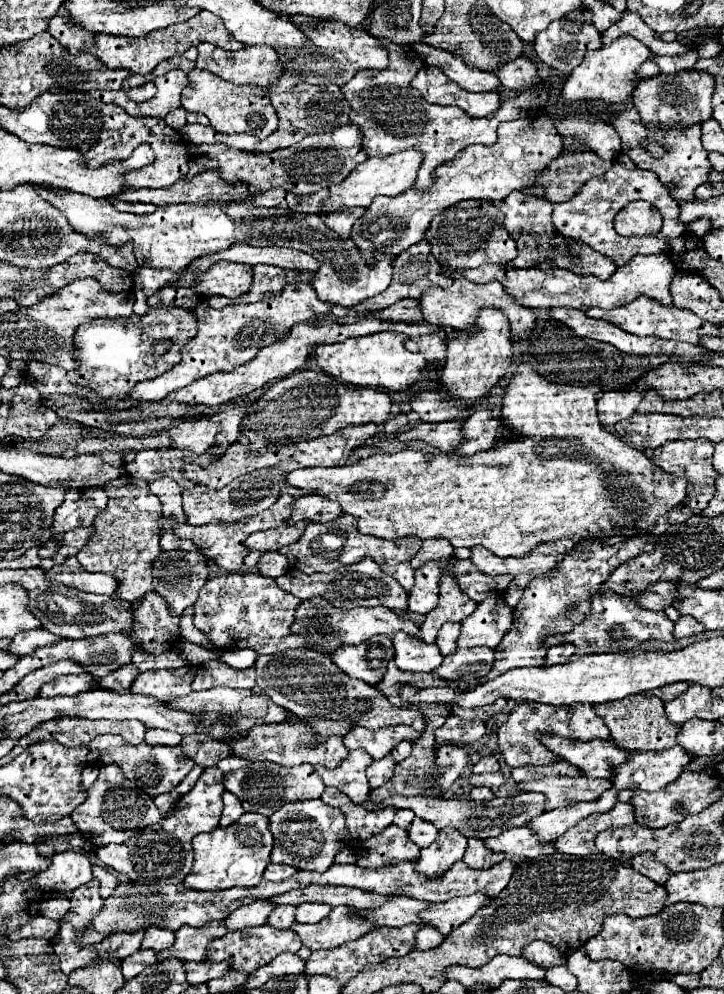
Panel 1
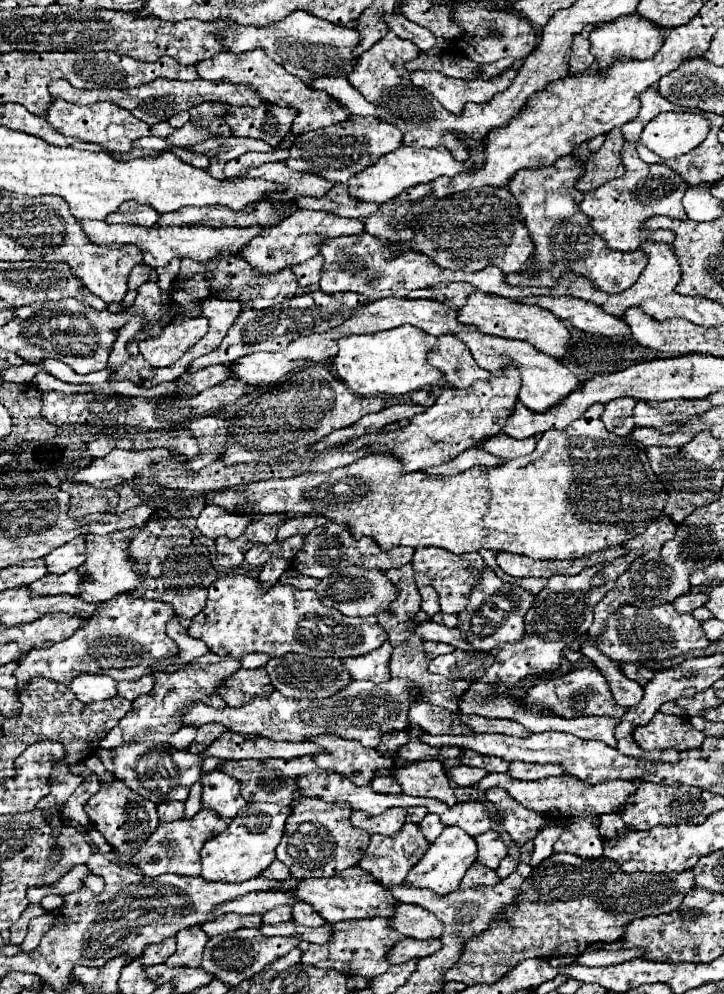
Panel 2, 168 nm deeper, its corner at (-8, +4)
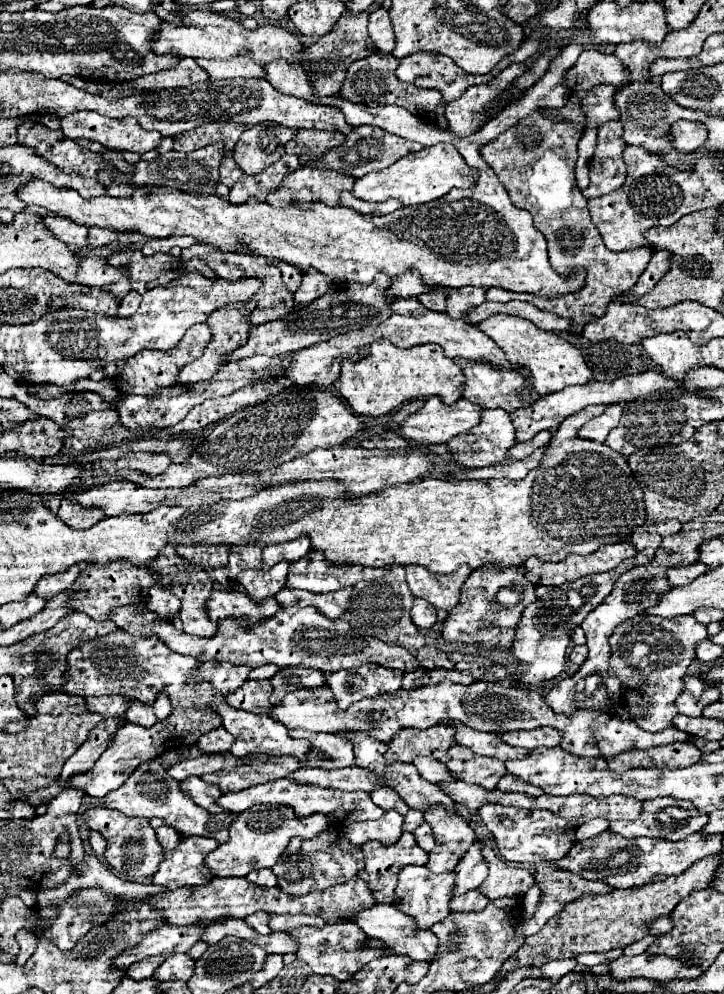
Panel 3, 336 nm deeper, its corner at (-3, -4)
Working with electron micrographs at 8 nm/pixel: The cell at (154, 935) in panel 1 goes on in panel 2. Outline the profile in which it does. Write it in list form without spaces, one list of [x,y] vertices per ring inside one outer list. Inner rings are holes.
[[[167,937],[165,941],[157,943],[157,945],[149,945],[149,949],[145,949],[143,953],[143,965],[157,965],[157,963],[165,963],[165,959],[169,955],[173,955],[177,949],[175,937]]]

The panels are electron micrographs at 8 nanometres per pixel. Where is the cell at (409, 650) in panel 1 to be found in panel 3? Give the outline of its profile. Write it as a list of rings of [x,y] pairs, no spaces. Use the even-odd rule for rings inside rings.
[[[422,647],[418,649],[416,653],[416,659],[422,663],[422,667],[428,667],[428,669],[452,669],[454,663],[448,659],[448,655],[436,647]]]

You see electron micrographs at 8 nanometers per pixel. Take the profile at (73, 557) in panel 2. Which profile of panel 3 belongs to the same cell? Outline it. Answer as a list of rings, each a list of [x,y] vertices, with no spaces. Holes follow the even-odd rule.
[[[74,565],[74,567],[70,567],[70,569],[64,571],[64,573],[58,573],[58,575],[46,575],[46,577],[42,577],[42,579],[38,581],[34,593],[36,593],[38,597],[42,597],[42,599],[48,601],[48,599],[56,597],[58,593],[70,589],[70,585],[76,581],[78,573],[80,573],[80,571],[78,571],[78,565]]]

